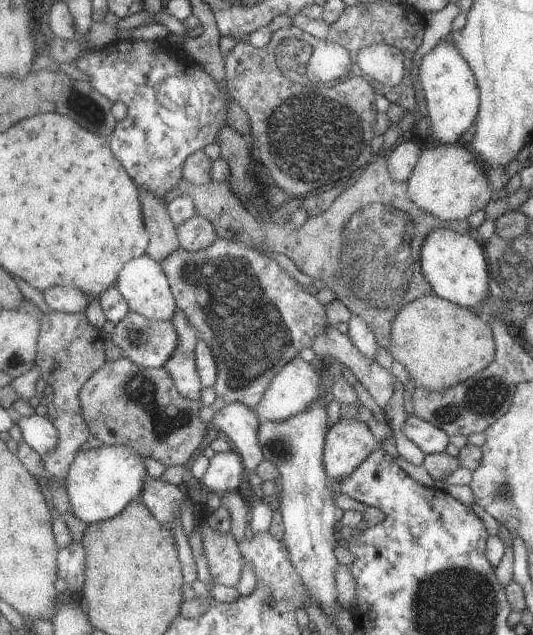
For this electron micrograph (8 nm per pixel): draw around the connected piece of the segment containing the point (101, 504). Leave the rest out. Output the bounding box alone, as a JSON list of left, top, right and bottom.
[65,445,149,526]

